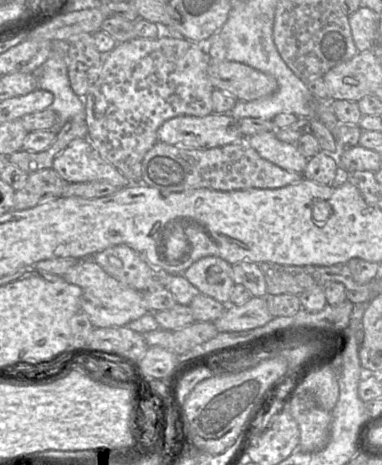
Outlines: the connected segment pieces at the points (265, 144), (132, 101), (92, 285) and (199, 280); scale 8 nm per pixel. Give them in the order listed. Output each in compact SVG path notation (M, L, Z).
M275 130L255 134L248 139L262 158L280 168L300 174L305 170L308 159L298 150L296 144L280 141Z
M137 37L117 43L111 52L103 56L100 75L83 97L88 140L100 156L131 183L142 183L143 158L158 142L157 130L165 121L177 116L205 117L213 113L212 92L215 88L208 77L210 63L210 56L196 42L183 37Z
M77 258L80 261L62 276L68 283L82 289L81 311L85 312L95 328L126 326L147 312L141 292L125 286L106 273L93 258Z
M205 256L194 262L183 273L200 293L225 305L234 286L232 265L217 256Z

